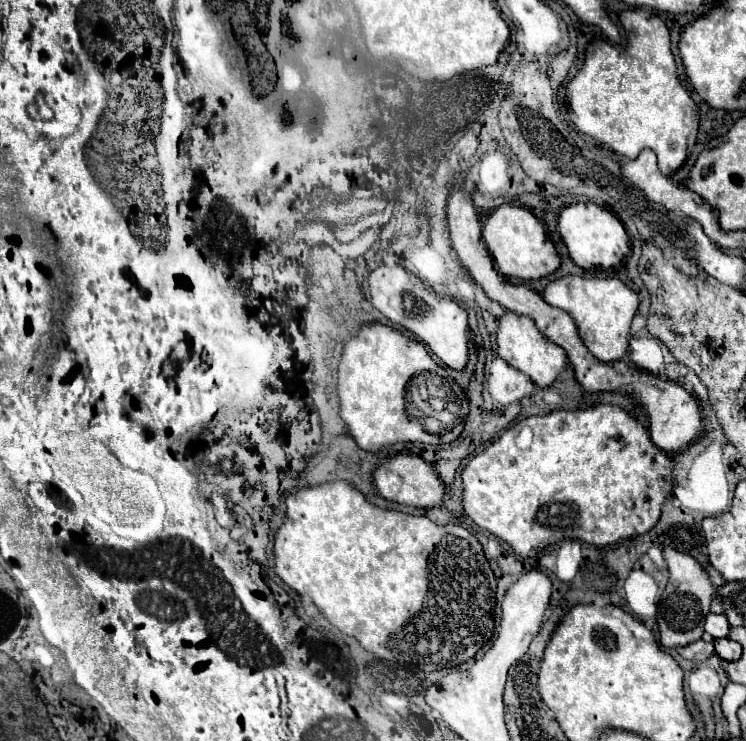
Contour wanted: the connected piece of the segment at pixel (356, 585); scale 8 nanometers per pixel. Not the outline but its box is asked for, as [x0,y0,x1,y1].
[274,480,496,672]

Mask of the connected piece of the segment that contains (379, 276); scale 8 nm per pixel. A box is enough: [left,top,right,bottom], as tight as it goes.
[368,266,468,370]

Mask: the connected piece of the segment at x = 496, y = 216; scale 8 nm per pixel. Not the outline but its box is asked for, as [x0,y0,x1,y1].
[482,204,560,280]

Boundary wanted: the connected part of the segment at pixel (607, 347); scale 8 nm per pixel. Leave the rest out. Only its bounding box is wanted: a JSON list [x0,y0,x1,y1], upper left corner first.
[544,276,638,362]

